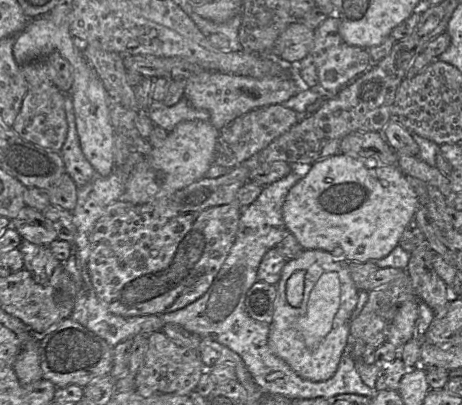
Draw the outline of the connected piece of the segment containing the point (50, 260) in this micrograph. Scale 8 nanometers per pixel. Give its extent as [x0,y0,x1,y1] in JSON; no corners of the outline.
[19,240,63,285]

